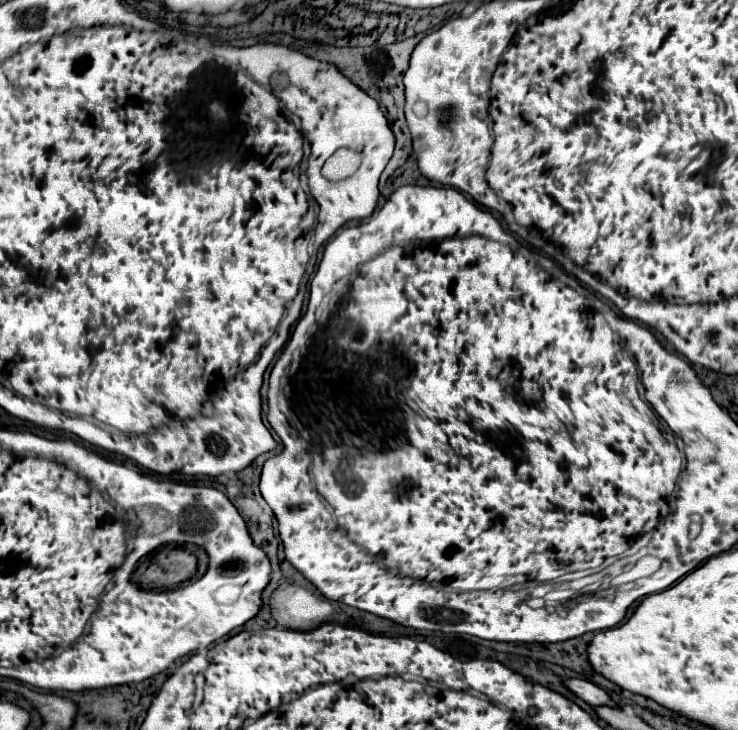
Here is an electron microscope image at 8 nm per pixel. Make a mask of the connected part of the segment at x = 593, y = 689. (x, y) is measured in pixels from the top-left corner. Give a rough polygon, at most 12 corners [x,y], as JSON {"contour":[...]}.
{"contour":[[561,678],[591,706],[617,706],[603,688],[583,678]]}

